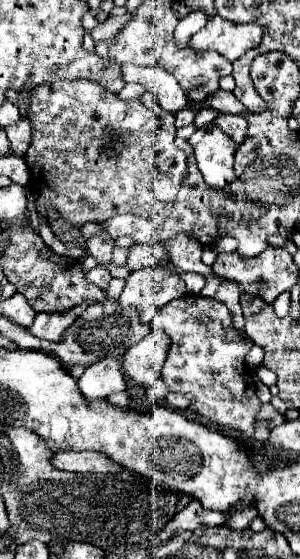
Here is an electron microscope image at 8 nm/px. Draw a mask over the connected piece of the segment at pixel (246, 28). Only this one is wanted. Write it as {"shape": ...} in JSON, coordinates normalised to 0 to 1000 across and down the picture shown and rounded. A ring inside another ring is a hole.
{"shape":[[[703,29],[690,43],[637,64],[637,86],[650,89],[717,89],[757,107],[803,104],[830,86],[870,75],[877,47],[857,39],[790,43],[743,36],[737,29]]]}

